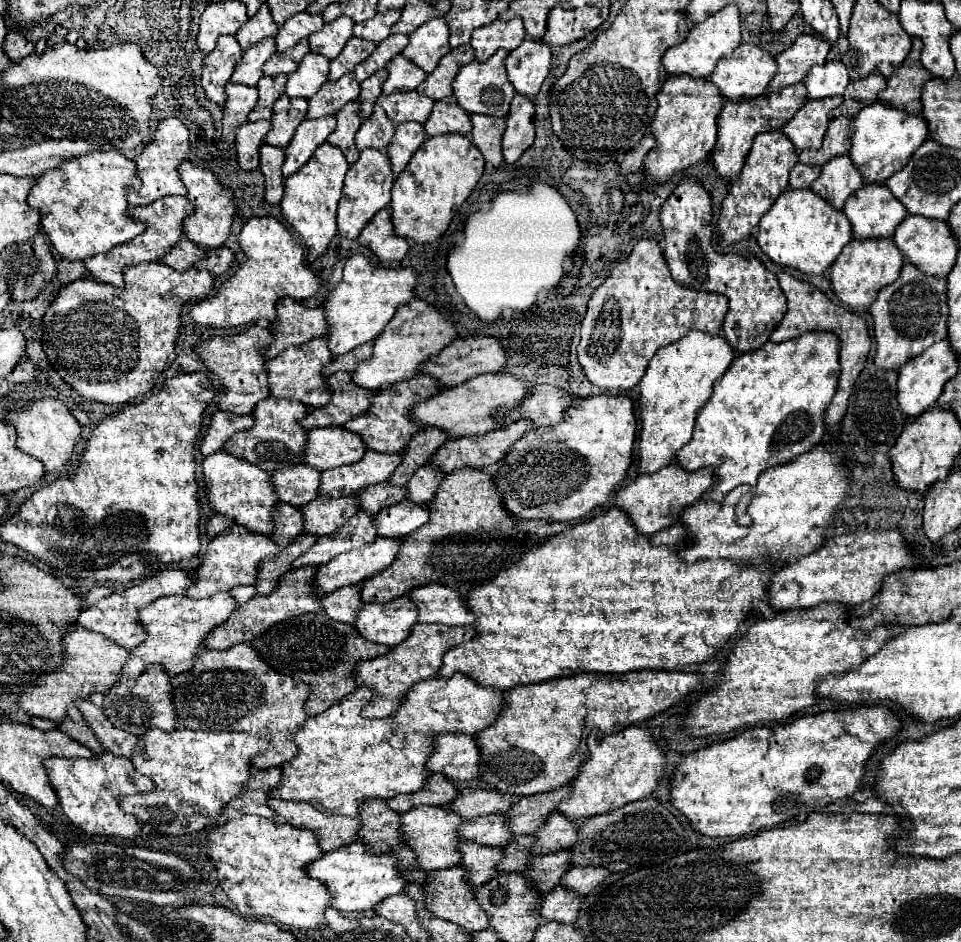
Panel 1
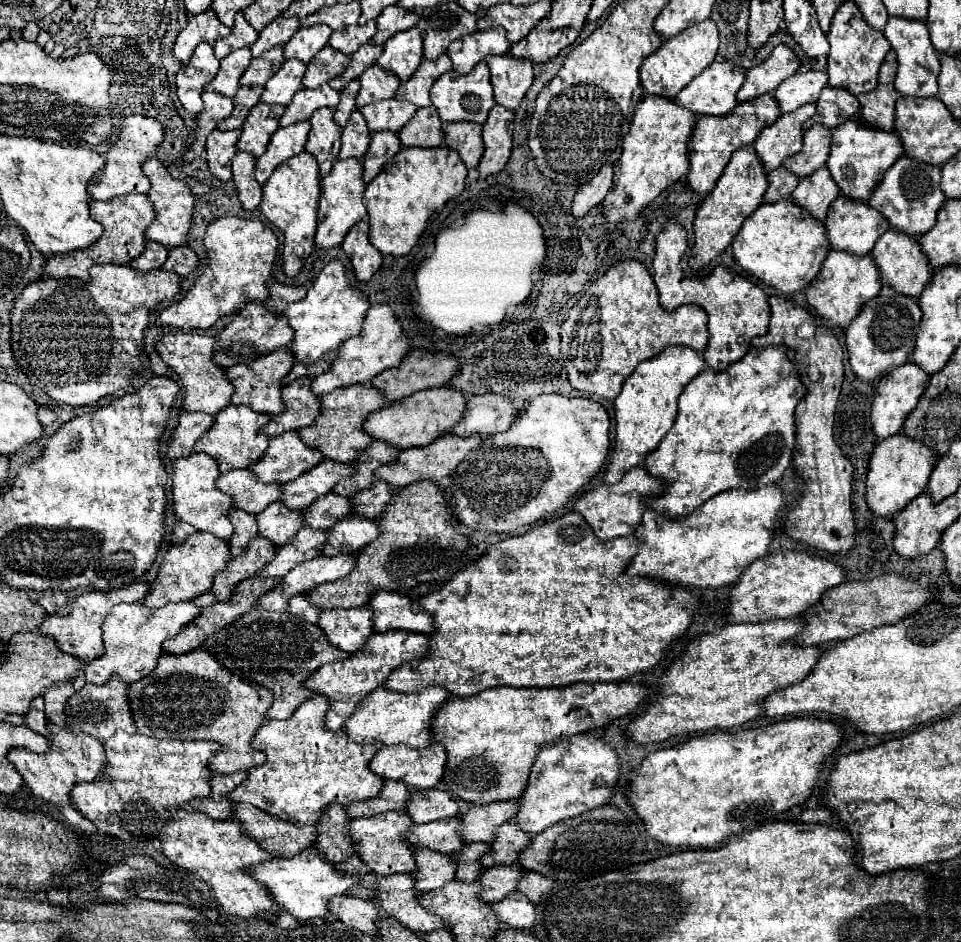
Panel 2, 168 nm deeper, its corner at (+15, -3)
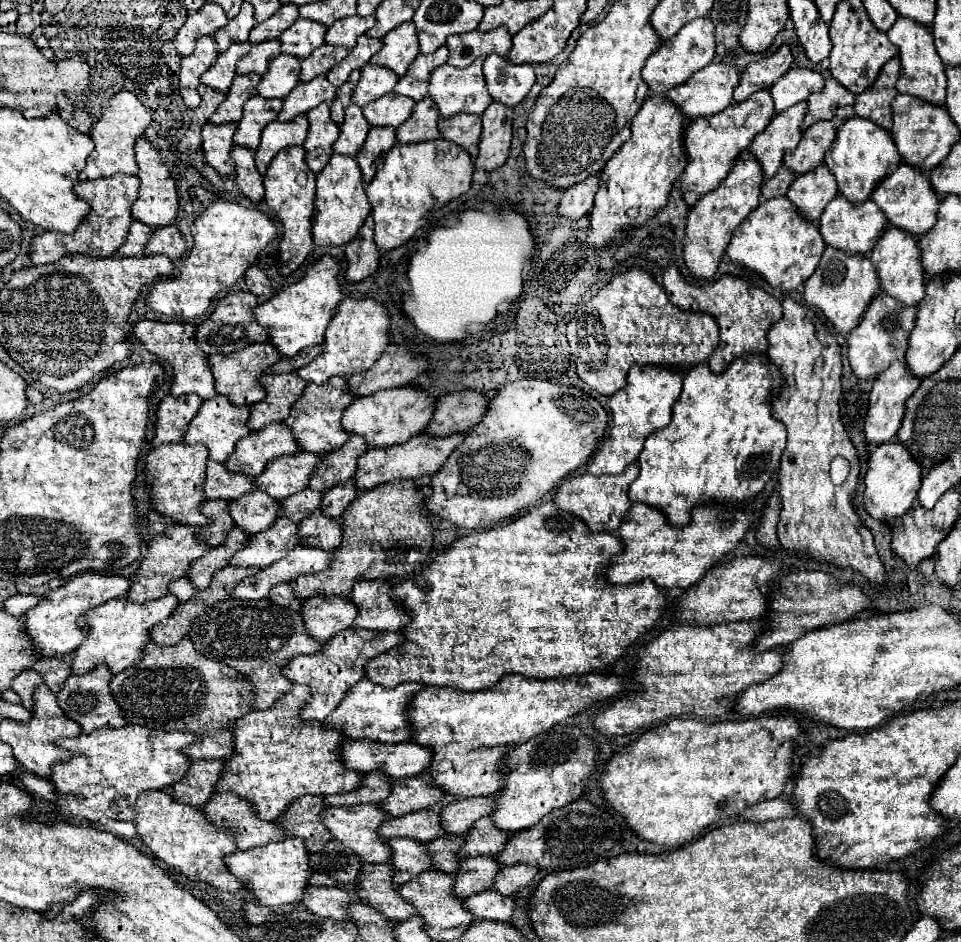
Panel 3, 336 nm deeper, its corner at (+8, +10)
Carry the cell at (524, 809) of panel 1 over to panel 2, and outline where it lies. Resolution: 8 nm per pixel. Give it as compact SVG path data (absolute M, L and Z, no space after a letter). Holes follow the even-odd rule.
M496 801L488 805L472 805L468 813L462 817L460 835L464 841L482 841L492 843L492 837L496 829L504 823L516 817L518 801Z

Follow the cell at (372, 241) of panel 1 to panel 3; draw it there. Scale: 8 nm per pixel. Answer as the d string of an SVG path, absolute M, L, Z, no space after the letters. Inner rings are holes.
M367 216L365 224L357 232L357 236L345 246L347 272L345 278L349 282L361 282L371 276L379 264L379 250L373 242L373 216Z

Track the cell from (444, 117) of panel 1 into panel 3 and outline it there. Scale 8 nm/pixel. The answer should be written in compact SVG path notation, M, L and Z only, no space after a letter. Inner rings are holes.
M425 98L417 102L411 118L397 128L397 142L415 144L415 142L427 142L439 138L437 120L439 120L439 110L433 100Z

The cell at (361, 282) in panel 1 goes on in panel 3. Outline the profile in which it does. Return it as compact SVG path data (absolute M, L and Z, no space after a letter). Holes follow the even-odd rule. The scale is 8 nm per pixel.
M323 256L299 282L281 288L275 296L255 308L255 320L267 330L269 342L283 358L293 358L299 350L323 342L323 334L333 318L333 310L343 298L337 272L339 262L333 256Z

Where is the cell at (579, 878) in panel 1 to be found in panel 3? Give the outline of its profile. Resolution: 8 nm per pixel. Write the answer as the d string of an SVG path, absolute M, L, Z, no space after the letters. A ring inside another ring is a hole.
M515 864L515 866L503 866L499 870L499 876L495 876L491 890L497 890L503 896L515 894L519 888L529 886L537 874L537 868L527 864Z

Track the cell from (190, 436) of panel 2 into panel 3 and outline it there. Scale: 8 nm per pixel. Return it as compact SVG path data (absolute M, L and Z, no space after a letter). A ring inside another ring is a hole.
M195 394L185 396L165 396L157 404L157 420L155 420L155 436L151 440L153 446L169 444L169 442L183 442L187 426L191 418L197 414L201 406L201 398Z

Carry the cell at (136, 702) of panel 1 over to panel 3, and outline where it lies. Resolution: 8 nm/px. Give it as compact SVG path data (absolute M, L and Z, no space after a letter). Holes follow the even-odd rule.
M99 664L95 666L91 672L83 674L83 676L69 676L65 682L63 682L63 688L59 690L57 694L57 702L61 706L61 710L71 718L75 720L81 730L85 734L91 734L93 730L97 728L119 728L125 724L125 720L121 720L121 712L119 712L119 706L115 704L115 698L109 690L109 680L111 680L111 672L107 670L105 664Z

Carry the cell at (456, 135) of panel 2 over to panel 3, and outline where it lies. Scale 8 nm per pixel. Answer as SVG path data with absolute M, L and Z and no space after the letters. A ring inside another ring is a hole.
M457 114L451 118L439 120L439 132L441 138L461 146L469 156L477 158L477 144L481 134L481 116L479 114Z

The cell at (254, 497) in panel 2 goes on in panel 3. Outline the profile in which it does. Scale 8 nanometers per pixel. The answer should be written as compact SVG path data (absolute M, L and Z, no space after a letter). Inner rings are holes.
M215 460L207 462L207 472L205 472L205 482L203 482L205 498L213 500L237 500L239 496L255 490L253 478L243 476L243 474L233 474L225 468L225 464L219 464Z

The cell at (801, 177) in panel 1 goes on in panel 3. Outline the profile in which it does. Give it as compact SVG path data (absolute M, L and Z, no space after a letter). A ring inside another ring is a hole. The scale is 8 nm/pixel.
M781 166L779 172L773 178L763 182L763 186L761 186L761 198L763 200L771 200L771 198L785 196L793 180L795 180L795 174L789 172L785 166Z

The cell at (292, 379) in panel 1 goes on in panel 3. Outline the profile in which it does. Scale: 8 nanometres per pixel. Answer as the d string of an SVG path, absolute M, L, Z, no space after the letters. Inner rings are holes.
M263 342L263 344L251 344L239 352L231 352L231 354L211 354L207 360L209 360L209 368L215 378L217 394L227 396L237 406L249 406L249 404L263 400L265 390L261 388L261 384L257 380L263 374L263 370L267 370L269 366L273 366L277 362L277 358L279 356L277 356L275 346L269 342Z

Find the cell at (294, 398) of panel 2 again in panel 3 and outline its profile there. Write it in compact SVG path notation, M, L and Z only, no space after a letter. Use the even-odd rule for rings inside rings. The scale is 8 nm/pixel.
M297 372L289 374L263 374L259 384L265 388L265 398L251 406L249 428L259 430L271 422L283 422L289 416L289 408L301 398L305 382Z

